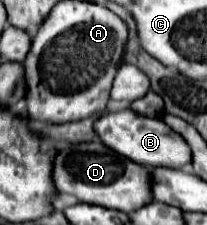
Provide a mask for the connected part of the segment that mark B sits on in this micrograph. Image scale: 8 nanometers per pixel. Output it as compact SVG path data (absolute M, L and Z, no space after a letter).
M131 109L105 111L95 123L95 131L107 147L119 151L119 155L145 165L145 167L169 167L169 169L189 169L191 167L191 147L187 141L173 131L163 119L149 119Z

